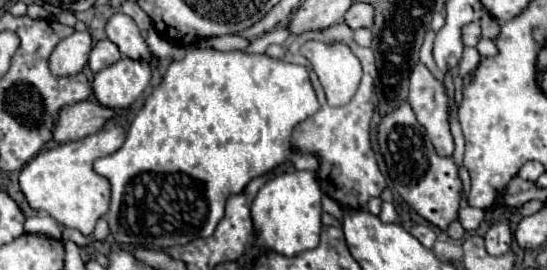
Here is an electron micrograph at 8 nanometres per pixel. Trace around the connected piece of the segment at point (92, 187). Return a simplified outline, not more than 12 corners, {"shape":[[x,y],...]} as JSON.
{"shape":[[106,127],[38,153],[20,173],[28,205],[90,235],[110,183],[98,157],[124,129]]}

